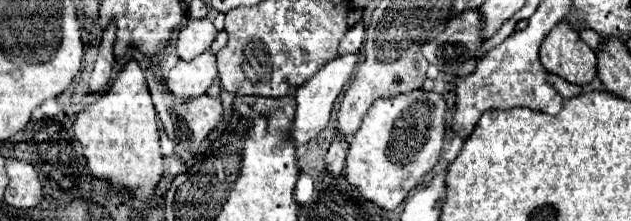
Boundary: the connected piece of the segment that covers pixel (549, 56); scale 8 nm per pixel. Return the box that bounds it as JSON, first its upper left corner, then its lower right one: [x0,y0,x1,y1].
[543,22,597,86]

